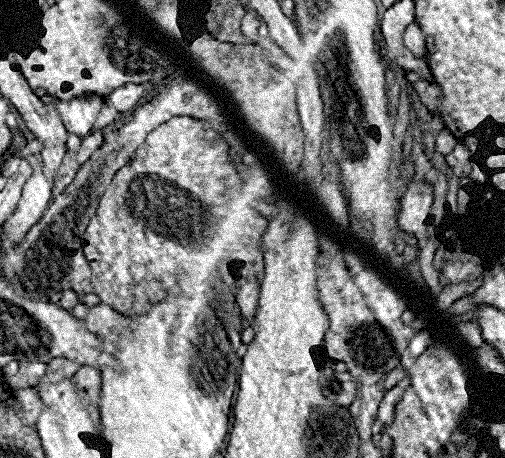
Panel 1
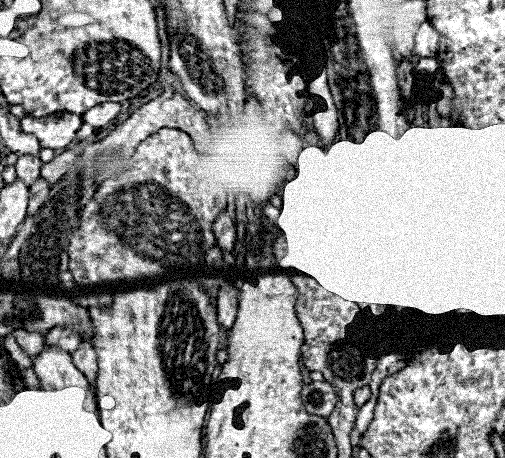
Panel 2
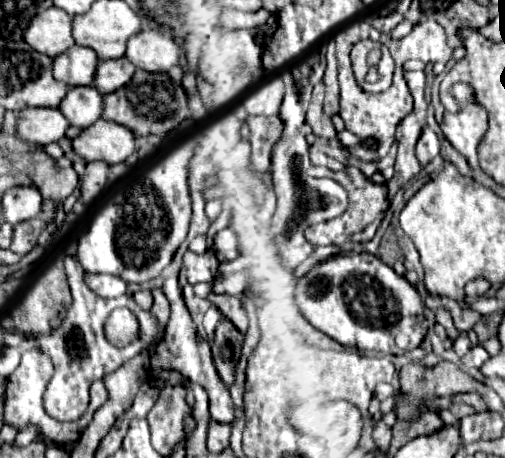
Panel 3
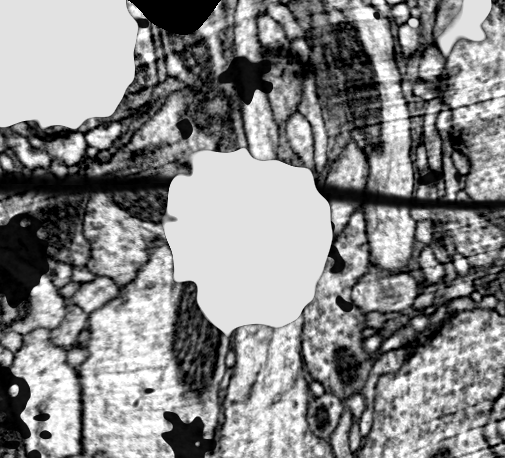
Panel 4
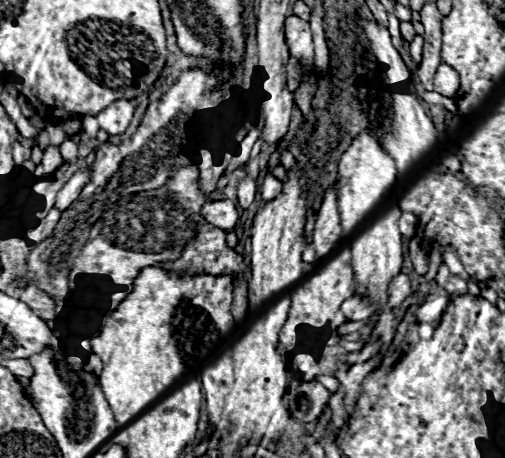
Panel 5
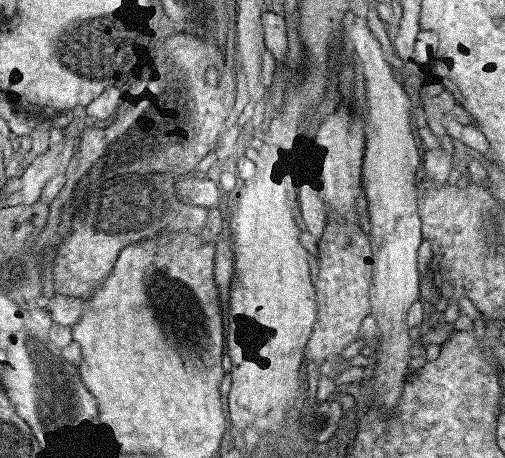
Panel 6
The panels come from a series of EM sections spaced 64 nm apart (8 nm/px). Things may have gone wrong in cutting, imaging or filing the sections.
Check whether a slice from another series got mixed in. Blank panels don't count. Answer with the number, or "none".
3

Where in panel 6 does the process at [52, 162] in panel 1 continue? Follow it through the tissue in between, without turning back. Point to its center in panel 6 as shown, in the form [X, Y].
[41, 143]

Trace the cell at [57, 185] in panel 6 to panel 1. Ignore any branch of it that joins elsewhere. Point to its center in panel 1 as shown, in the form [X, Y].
[90, 146]

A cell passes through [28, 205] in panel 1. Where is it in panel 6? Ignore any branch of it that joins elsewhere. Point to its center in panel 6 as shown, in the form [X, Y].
[55, 162]

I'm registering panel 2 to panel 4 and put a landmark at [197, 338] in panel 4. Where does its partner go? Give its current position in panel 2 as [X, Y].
[181, 343]

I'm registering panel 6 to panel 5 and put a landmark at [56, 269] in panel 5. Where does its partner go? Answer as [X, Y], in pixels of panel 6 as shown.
[46, 261]

